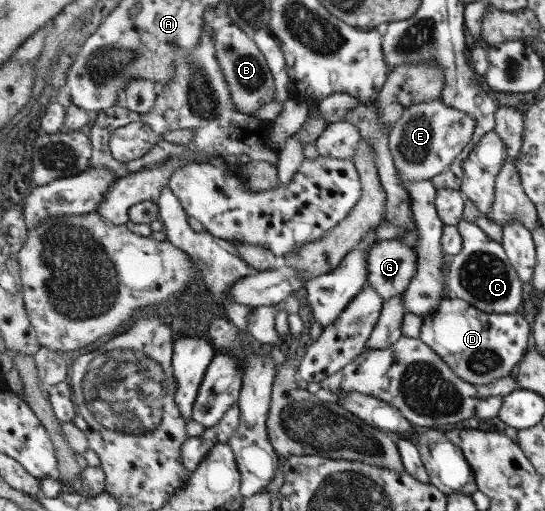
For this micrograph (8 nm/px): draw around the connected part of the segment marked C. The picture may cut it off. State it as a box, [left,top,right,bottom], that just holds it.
[445,219,521,314]

